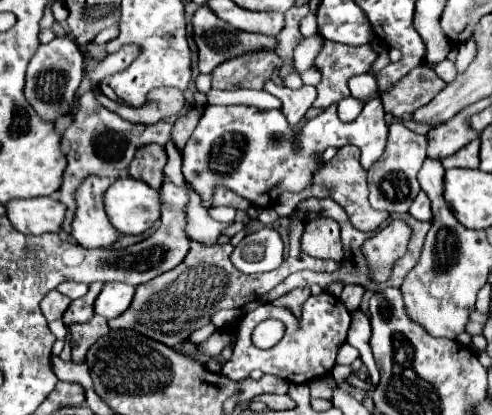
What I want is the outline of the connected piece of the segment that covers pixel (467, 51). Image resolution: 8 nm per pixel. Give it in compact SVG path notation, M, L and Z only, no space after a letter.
M470 38L470 40L466 40L466 42L460 44L460 52L458 52L458 58L456 58L458 72L464 72L466 66L472 62L472 58L474 58L474 54L476 54L476 52L474 52L474 46L476 46L474 38Z

